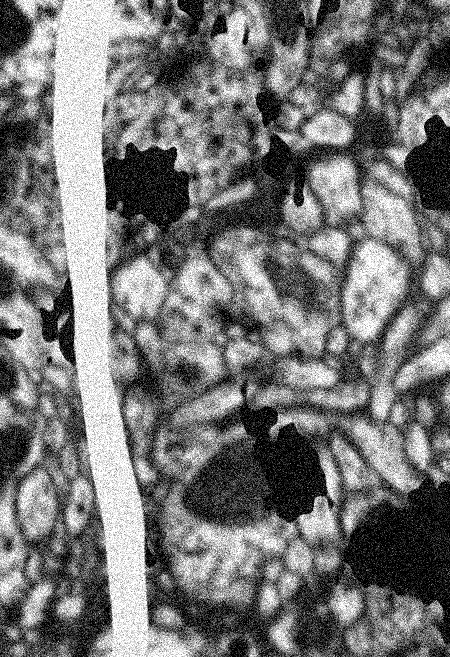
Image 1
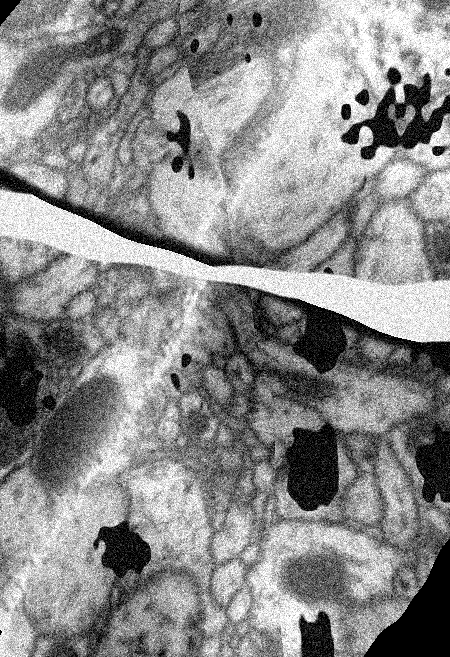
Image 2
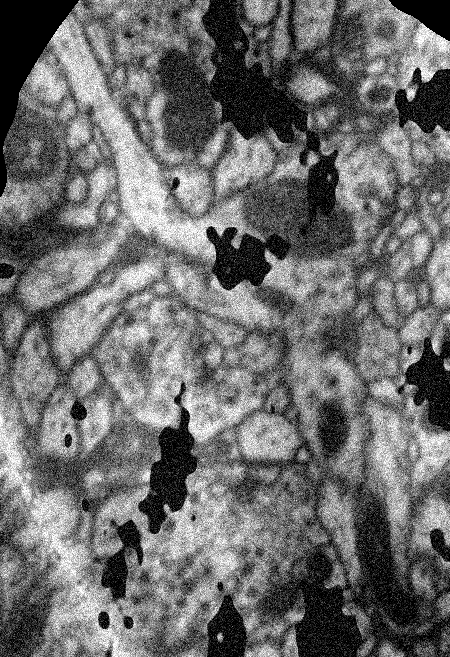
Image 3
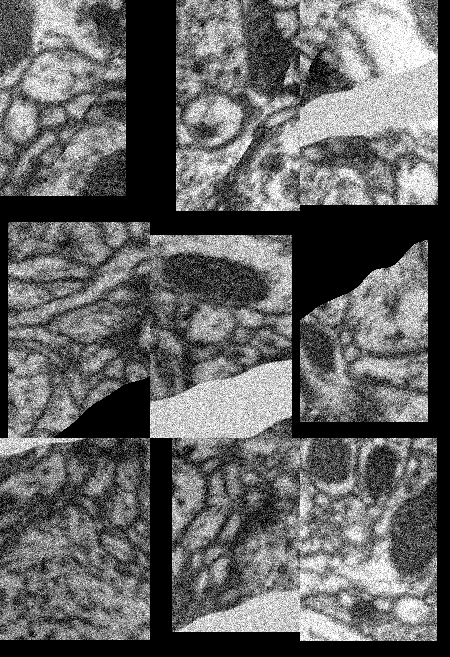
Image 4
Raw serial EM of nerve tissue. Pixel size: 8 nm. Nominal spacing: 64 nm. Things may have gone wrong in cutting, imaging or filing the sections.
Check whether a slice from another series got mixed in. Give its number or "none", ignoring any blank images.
2

